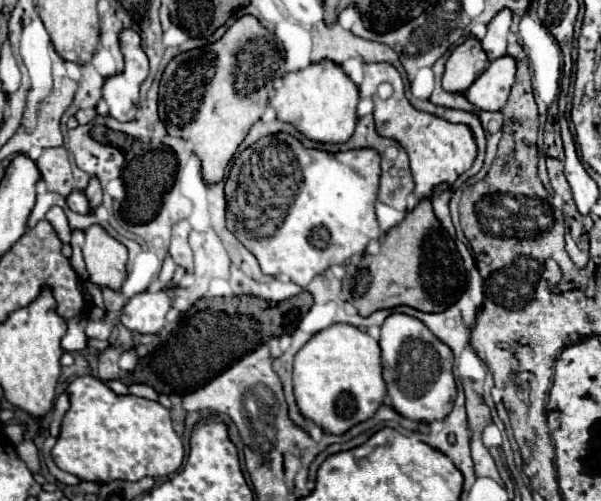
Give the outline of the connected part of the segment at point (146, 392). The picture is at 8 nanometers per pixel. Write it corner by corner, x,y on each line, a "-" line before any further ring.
132,384
132,386
130,386
130,392
132,392
134,396
146,398
146,400
156,400
156,402
158,402
158,394
156,394
150,386
146,386
146,384

